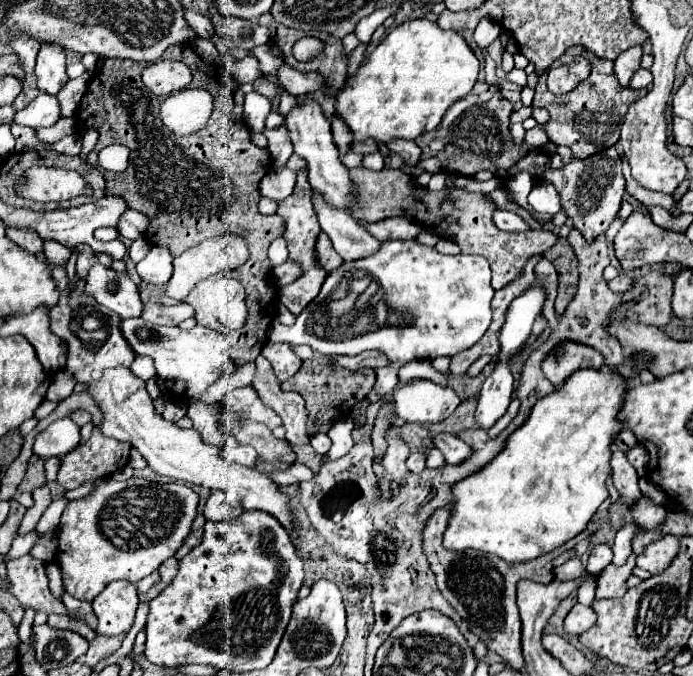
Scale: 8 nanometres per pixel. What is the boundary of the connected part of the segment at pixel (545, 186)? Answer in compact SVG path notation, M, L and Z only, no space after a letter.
M539 181L533 185L533 191L529 193L529 205L539 213L559 213L561 201L557 201L557 189L549 185L547 181Z

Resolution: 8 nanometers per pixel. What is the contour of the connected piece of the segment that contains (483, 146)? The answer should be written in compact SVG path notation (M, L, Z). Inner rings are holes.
M475 83L469 97L463 97L461 101L451 105L443 121L439 123L439 127L431 133L423 133L421 137L415 139L415 143L423 149L423 153L427 153L427 143L431 139L441 137L447 147L445 151L437 153L437 157L441 159L443 171L447 173L461 173L461 175L473 177L475 173L487 169L505 183L517 173L527 171L533 177L533 181L539 181L539 177L547 169L551 169L551 155L547 155L543 149L529 147L527 143L523 145L513 143L513 137L509 131L511 113L513 113L513 105L499 93L497 87L489 87L487 83ZM535 153L537 153L537 167L531 165L529 161L529 155L535 155Z

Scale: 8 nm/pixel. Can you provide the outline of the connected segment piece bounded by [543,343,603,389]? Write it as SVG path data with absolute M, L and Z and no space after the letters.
M565 343L557 347L553 353L549 353L549 359L543 361L543 373L559 389L565 383L565 379L575 371L601 369L601 365L603 357L595 349L589 349L587 345Z

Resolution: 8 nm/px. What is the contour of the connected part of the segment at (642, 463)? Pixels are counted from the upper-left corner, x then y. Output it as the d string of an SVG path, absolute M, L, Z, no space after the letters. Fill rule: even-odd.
M633 447L633 449L629 449L627 453L627 459L629 459L629 463L637 469L637 473L639 473L639 477L643 477L645 475L645 469L647 469L647 453L641 449L641 447Z

